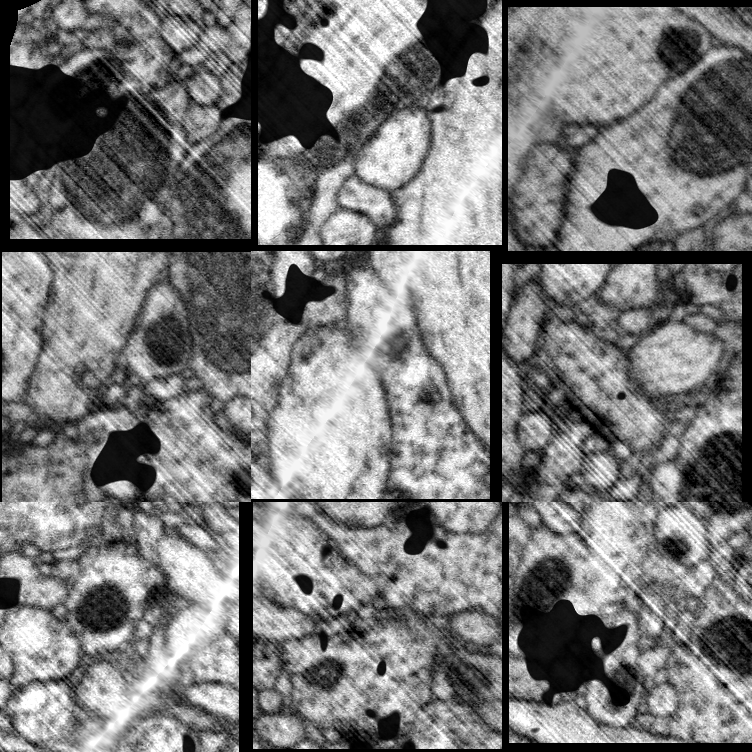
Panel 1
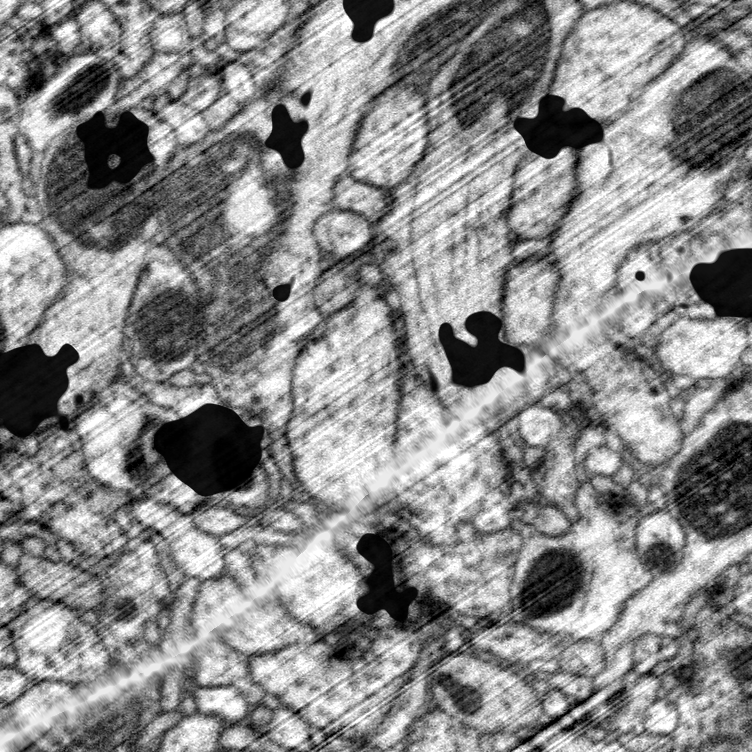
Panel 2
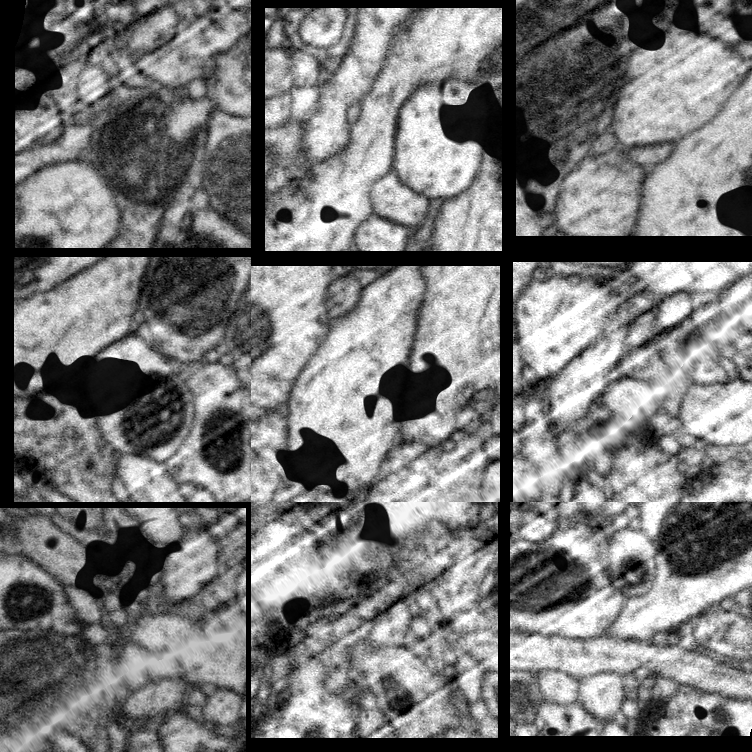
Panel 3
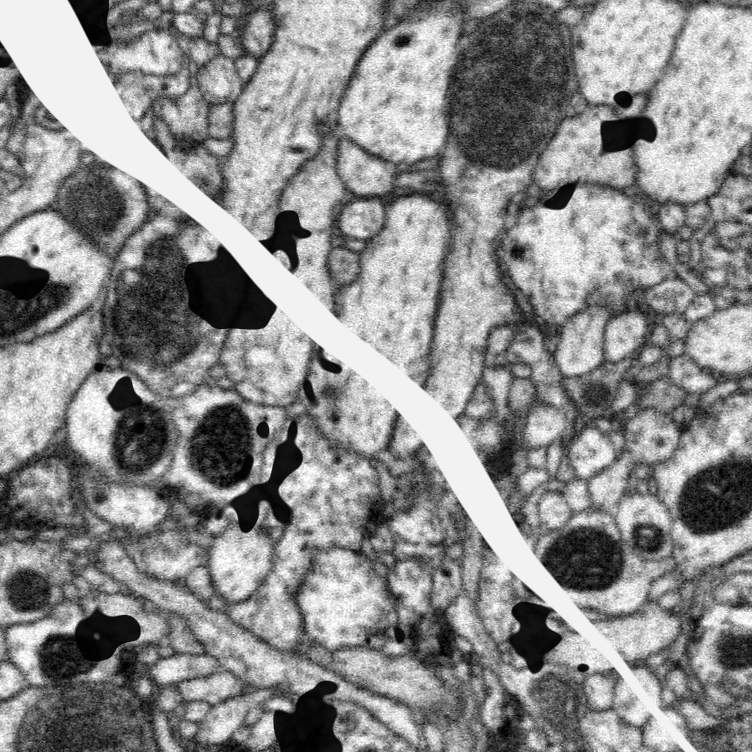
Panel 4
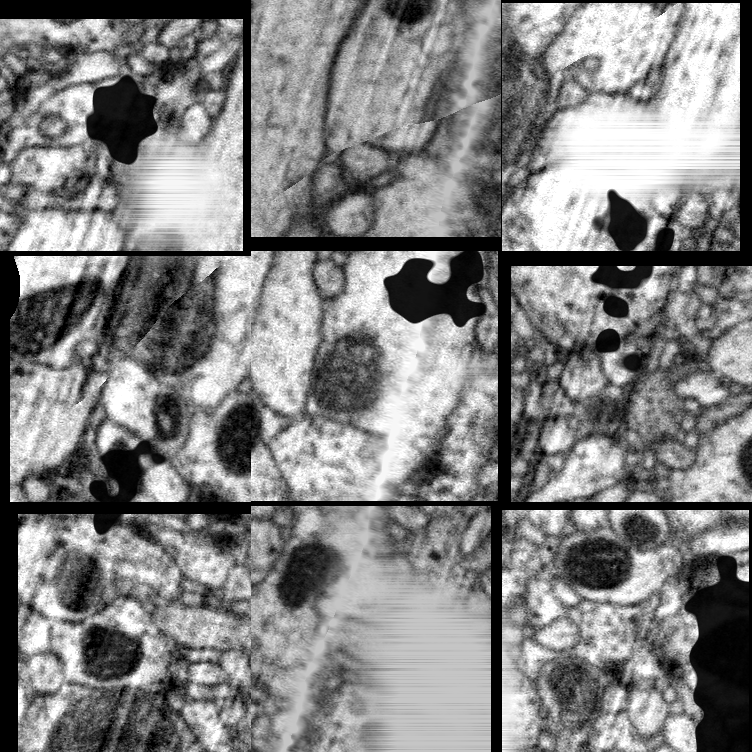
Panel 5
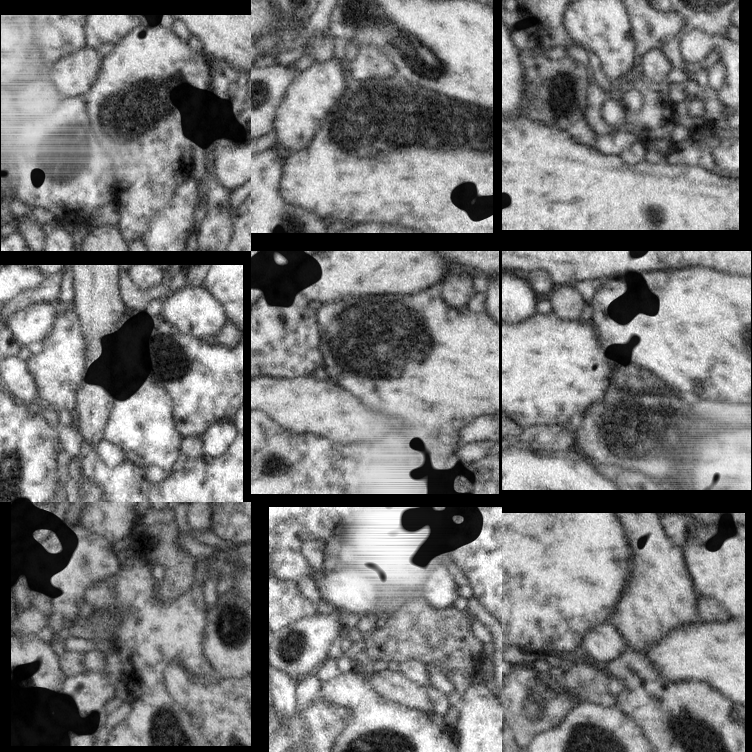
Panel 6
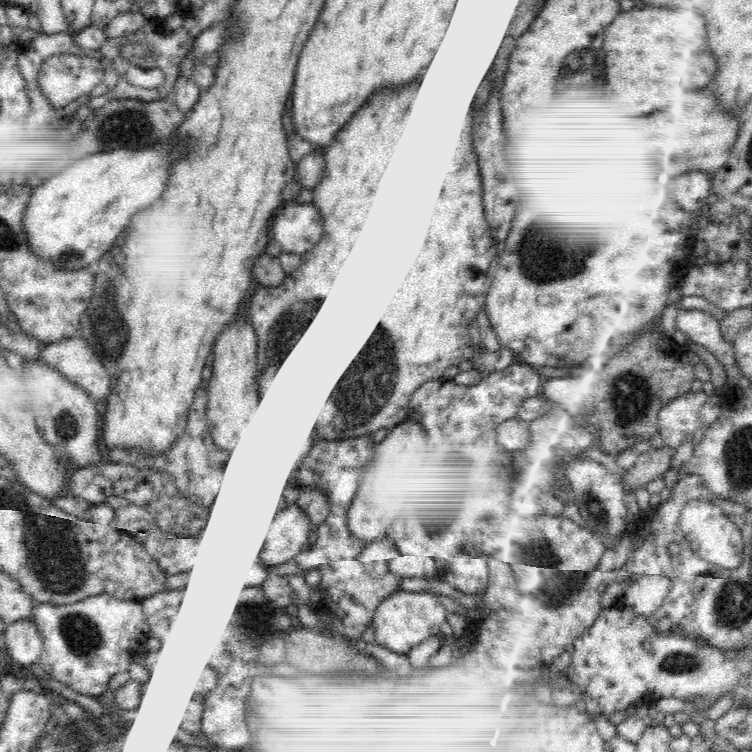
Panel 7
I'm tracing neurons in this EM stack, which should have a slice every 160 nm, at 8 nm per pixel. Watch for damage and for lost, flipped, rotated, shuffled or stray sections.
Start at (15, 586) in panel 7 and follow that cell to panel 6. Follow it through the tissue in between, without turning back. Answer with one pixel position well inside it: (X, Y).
(72, 76)

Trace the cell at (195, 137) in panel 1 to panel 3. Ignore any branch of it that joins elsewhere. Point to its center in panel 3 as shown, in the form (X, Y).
(233, 95)

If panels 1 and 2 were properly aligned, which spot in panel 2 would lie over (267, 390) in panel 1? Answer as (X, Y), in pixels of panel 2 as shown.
(278, 389)

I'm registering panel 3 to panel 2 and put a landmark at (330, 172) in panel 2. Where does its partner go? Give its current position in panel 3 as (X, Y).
(376, 177)

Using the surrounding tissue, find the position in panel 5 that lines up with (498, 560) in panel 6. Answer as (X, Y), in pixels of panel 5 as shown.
(595, 309)

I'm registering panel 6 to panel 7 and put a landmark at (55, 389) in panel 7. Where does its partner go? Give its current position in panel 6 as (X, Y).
(297, 76)

